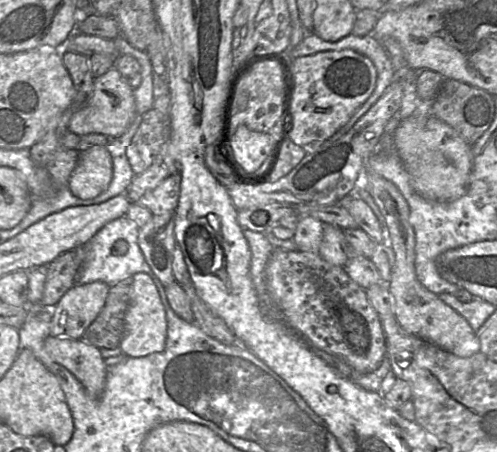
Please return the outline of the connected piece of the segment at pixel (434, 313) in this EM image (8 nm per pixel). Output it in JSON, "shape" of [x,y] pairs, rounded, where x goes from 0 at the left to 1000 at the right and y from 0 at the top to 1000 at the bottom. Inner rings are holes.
{"shape":[[[751,376],[736,387],[736,420],[748,431],[777,496],[777,529],[793,562],[793,584],[781,619],[781,635],[793,666],[793,699],[821,737],[857,752],[922,790],[946,790],[966,774],[960,737],[940,708],[893,670],[885,657],[857,639],[835,602],[835,513],[823,489],[825,458],[787,400]]]}

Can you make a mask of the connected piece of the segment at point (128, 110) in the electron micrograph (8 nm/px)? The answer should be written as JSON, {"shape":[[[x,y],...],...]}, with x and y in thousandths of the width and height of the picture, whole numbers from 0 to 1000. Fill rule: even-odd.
{"shape":[[[227,146],[205,168],[189,173],[181,221],[169,239],[143,257],[137,288],[159,301],[197,294],[231,305],[245,299],[278,252],[268,201]]]}

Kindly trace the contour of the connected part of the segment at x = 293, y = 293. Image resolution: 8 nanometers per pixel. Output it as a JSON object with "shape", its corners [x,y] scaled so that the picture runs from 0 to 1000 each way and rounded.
{"shape":[[[553,549],[535,588],[535,626],[579,721],[632,768],[682,790],[722,825],[753,821],[777,790],[767,704],[742,668],[736,642],[704,615],[692,591],[662,584],[642,560]]]}

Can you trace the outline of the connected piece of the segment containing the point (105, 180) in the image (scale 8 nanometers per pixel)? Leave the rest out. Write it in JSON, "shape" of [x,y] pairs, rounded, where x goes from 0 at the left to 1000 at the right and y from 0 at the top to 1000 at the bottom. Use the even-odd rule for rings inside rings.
{"shape":[[[195,321],[163,336],[141,392],[139,416],[165,442],[187,440],[211,425],[227,385],[225,347],[215,325]]]}

